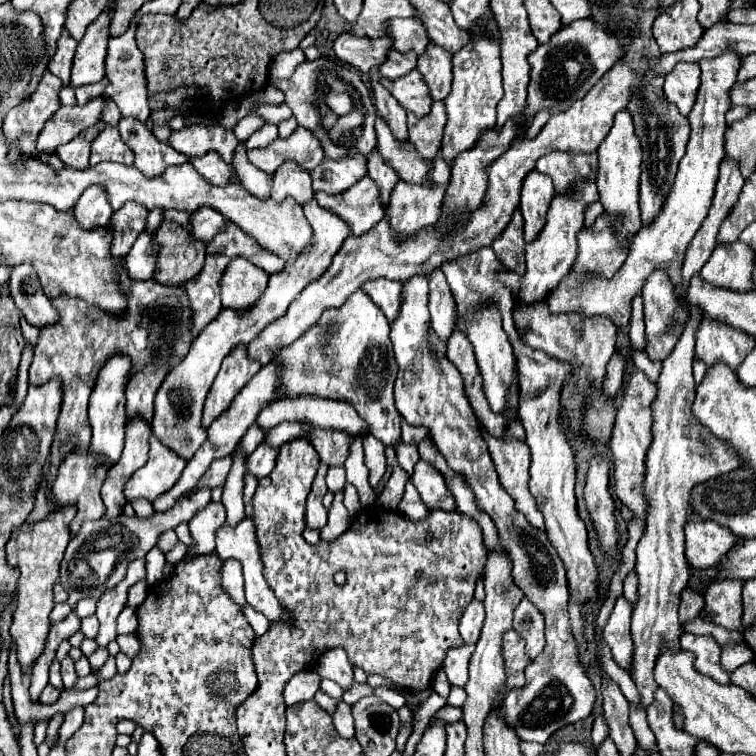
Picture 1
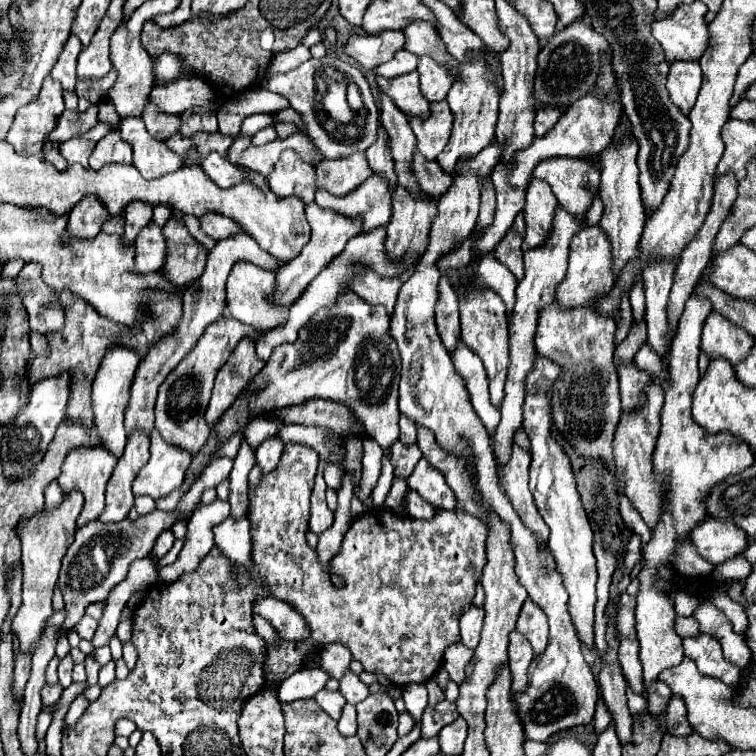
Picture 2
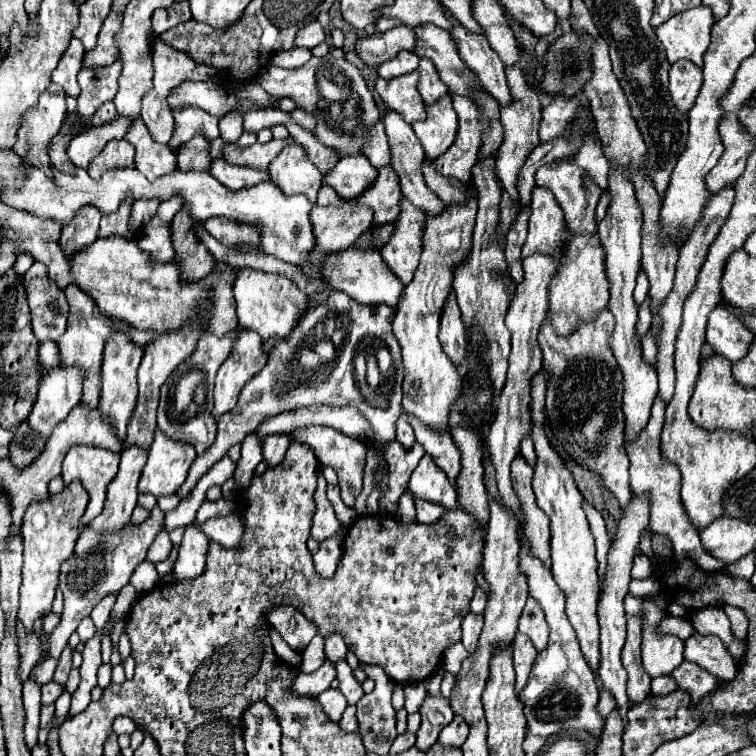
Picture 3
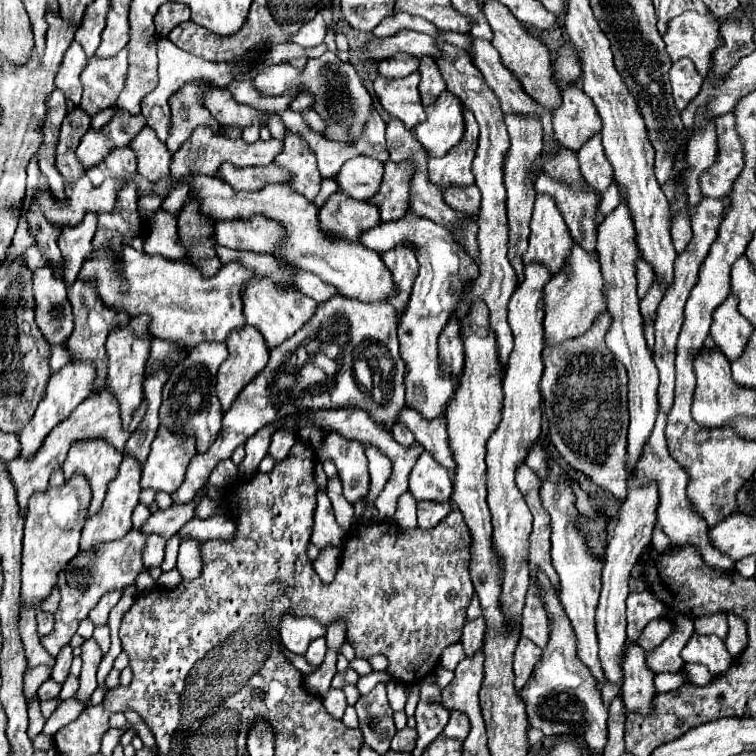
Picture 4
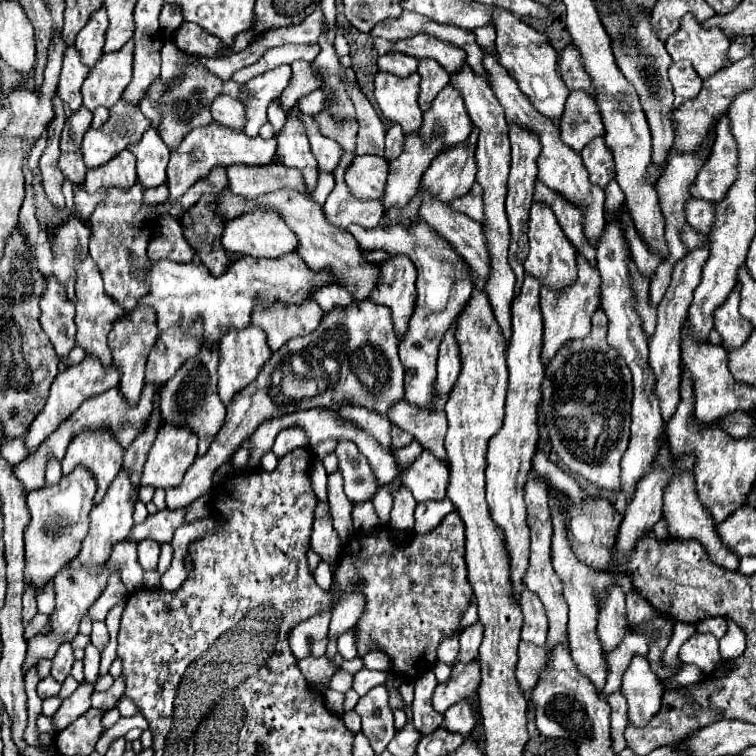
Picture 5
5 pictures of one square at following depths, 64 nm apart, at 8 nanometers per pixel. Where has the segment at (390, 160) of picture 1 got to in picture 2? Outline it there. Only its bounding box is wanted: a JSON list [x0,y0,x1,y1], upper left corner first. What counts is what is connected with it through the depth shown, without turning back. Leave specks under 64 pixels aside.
[414,152,452,194]

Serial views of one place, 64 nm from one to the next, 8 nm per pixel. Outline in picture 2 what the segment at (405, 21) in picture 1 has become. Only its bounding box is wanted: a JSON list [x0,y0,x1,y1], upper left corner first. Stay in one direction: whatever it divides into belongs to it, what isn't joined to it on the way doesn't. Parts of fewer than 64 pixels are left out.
[402,20,458,78]

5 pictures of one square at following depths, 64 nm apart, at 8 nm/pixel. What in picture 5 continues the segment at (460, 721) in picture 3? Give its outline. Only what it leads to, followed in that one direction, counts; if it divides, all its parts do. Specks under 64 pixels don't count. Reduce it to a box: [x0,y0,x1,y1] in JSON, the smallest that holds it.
[442,702,476,738]

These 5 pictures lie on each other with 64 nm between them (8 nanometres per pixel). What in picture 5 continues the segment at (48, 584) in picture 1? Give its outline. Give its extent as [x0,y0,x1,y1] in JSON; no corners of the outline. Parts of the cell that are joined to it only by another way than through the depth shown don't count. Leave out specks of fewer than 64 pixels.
[24,466,96,592]

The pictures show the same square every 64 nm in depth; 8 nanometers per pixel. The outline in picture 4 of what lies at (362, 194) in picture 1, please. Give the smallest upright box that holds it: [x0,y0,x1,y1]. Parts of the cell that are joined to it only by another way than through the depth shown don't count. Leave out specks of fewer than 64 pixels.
[314,162,412,222]

